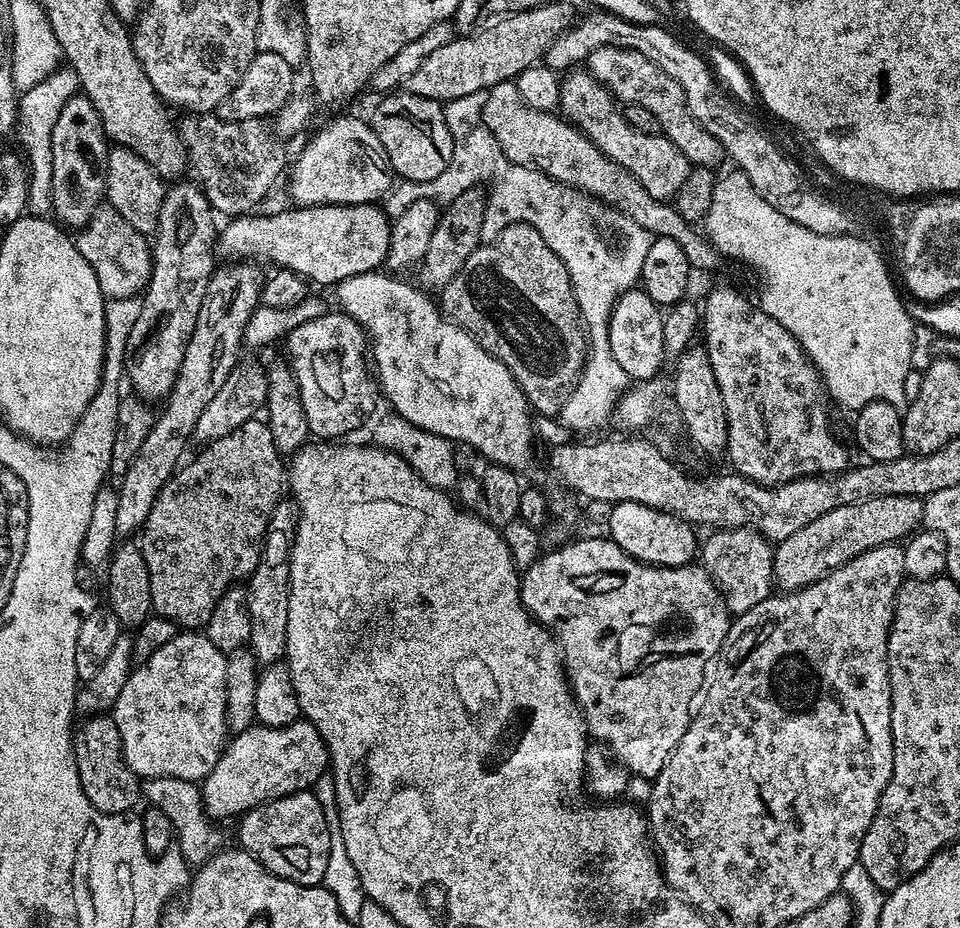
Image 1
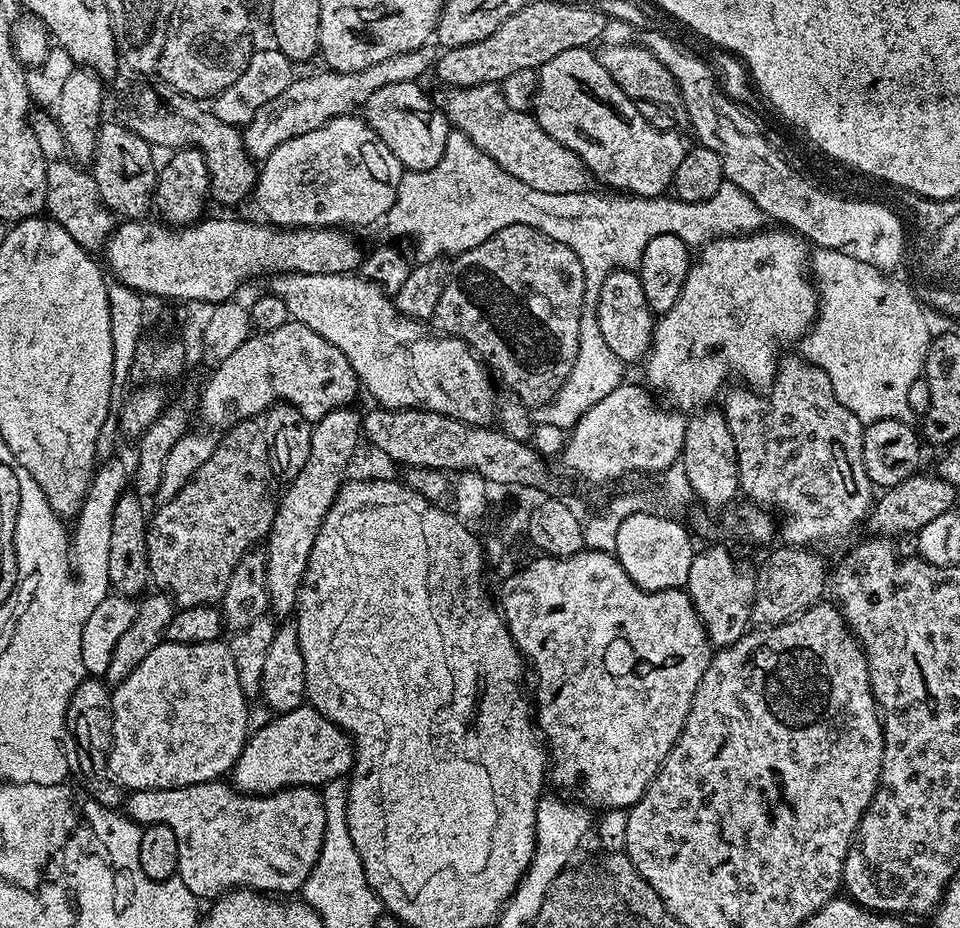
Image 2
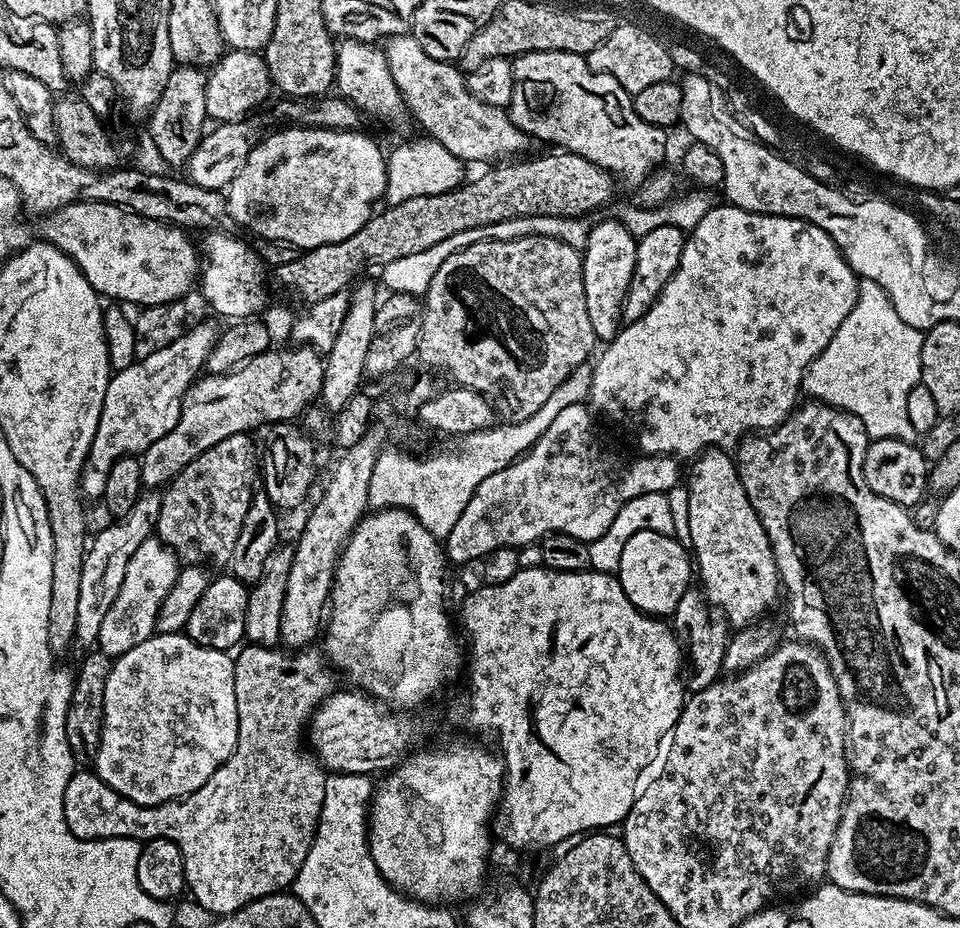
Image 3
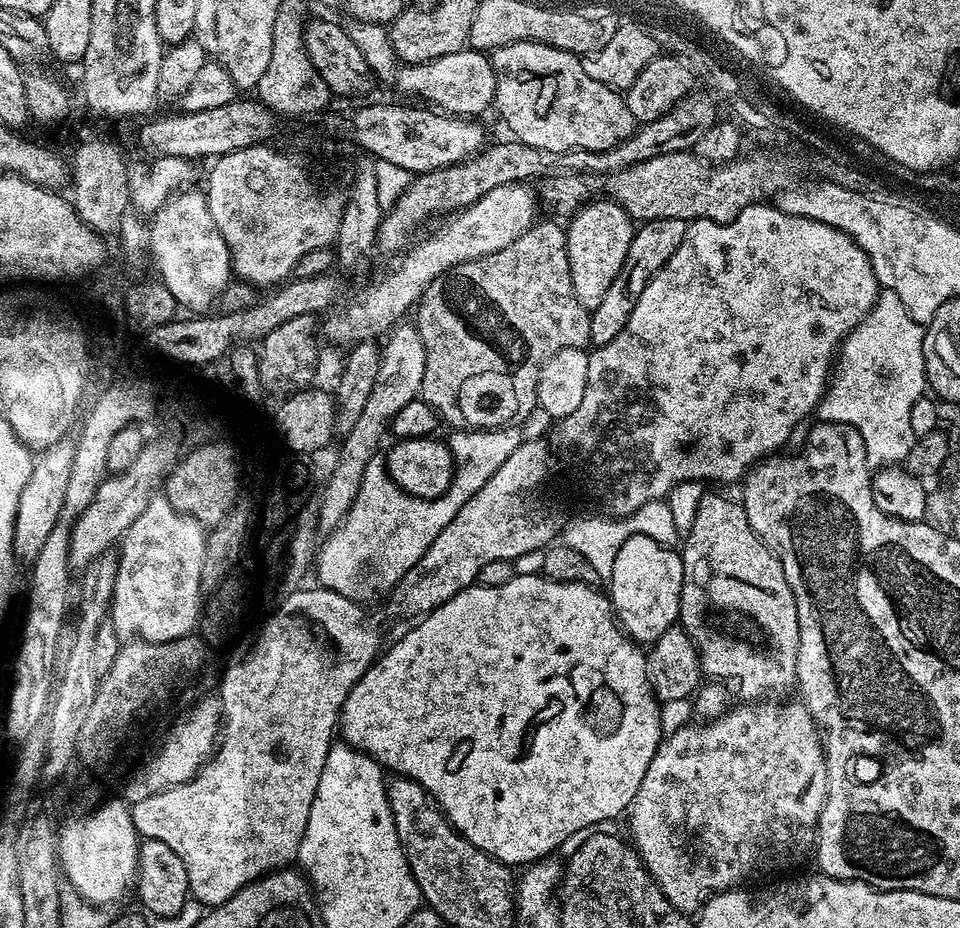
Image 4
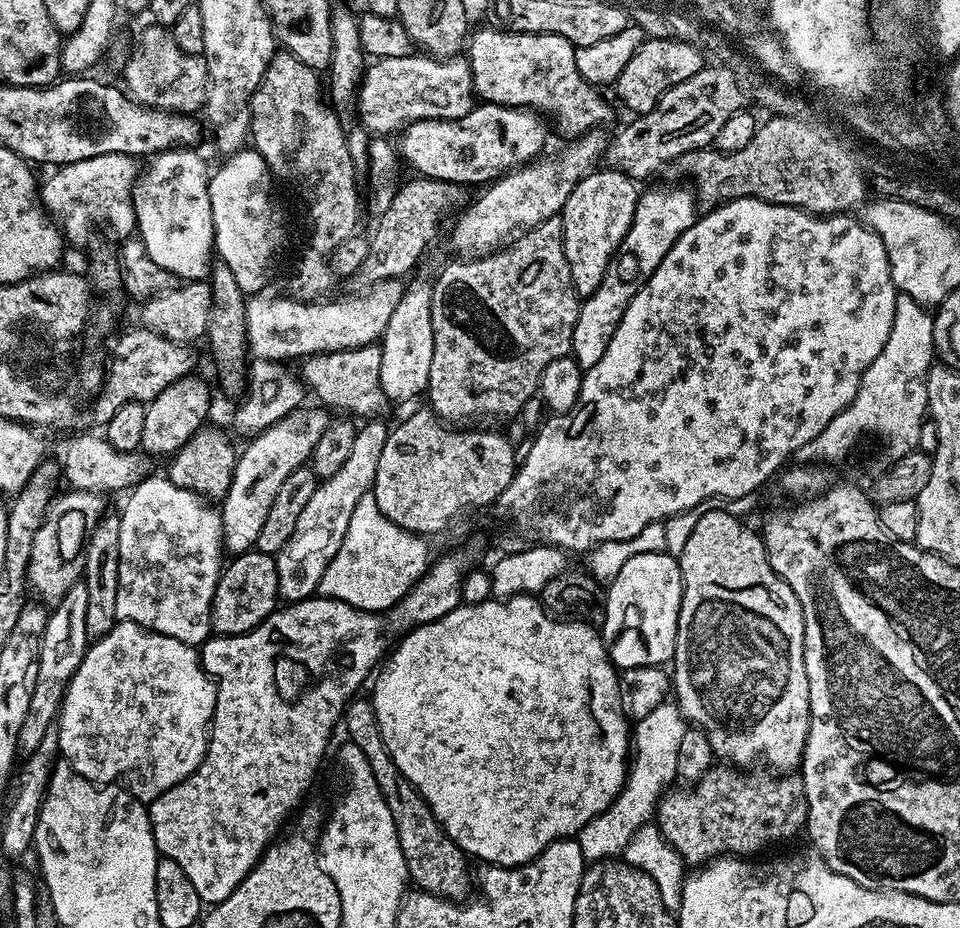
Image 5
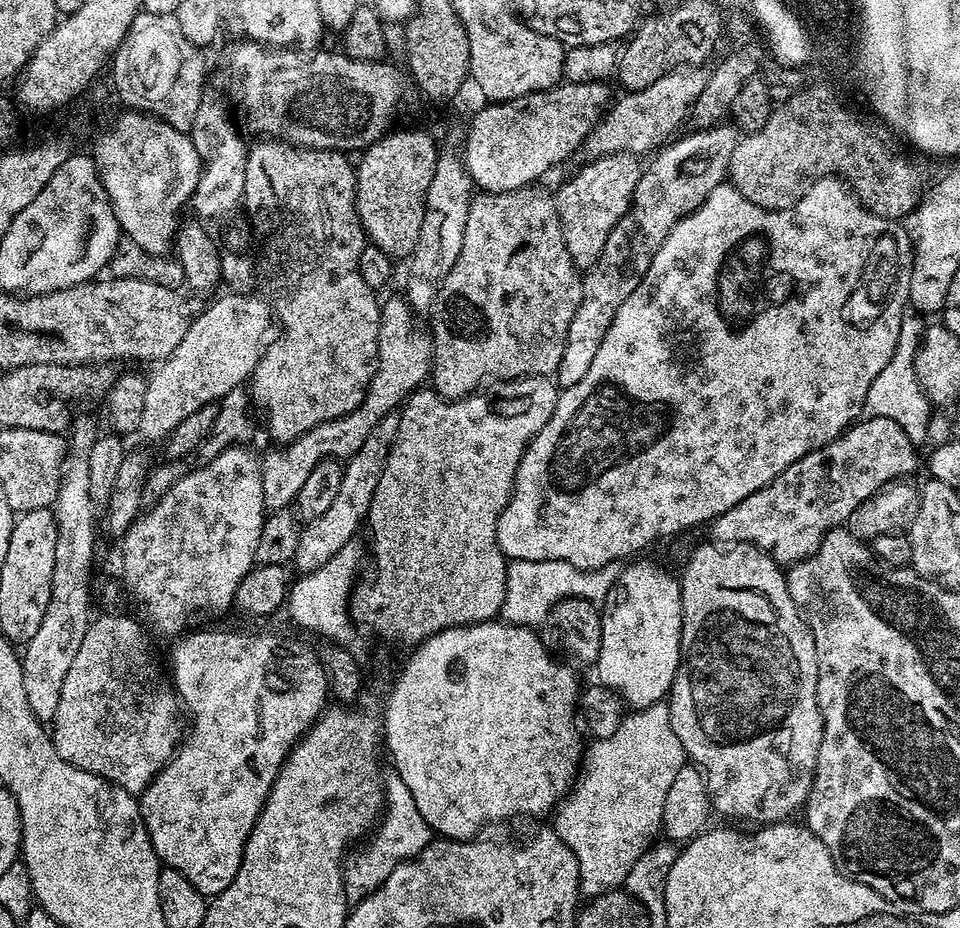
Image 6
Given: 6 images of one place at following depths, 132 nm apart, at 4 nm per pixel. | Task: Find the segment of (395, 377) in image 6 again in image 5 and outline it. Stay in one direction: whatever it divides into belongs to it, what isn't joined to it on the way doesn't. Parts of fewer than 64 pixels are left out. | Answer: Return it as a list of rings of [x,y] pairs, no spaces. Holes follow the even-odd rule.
[[[301,406],[295,412],[286,414],[276,424],[271,425],[262,432],[255,433],[249,439],[252,441],[245,446],[244,452],[242,448],[242,451],[237,455],[236,465],[234,466],[234,478],[230,482],[230,490],[224,496],[218,508],[222,518],[222,526],[224,527],[224,546],[229,553],[248,551],[251,553],[255,549],[258,533],[262,531],[262,525],[270,514],[270,506],[274,506],[274,498],[278,498],[278,490],[282,486],[282,482],[286,482],[286,478],[290,478],[290,474],[296,468],[303,468],[311,461],[313,448],[330,421],[327,411],[321,410],[319,407],[316,408]]]

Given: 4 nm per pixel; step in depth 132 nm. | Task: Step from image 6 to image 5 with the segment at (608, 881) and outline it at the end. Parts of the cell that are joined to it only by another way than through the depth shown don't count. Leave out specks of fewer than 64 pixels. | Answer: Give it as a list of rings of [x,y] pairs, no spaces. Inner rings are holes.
[[[675,702],[660,704],[658,710],[650,710],[646,718],[635,721],[634,747],[630,752],[628,779],[624,782],[624,789],[616,795],[616,801],[605,812],[594,817],[578,834],[585,861],[599,862],[619,857],[635,832],[653,819],[669,787],[667,784],[677,777],[678,754],[685,727],[685,718]]]

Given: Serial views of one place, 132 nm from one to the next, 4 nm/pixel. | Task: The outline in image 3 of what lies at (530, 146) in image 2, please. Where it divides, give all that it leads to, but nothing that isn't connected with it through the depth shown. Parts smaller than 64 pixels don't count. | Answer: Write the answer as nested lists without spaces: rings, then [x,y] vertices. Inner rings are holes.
[[[405,34],[402,36],[393,36],[383,45],[384,53],[386,54],[386,62],[390,64],[390,74],[394,74],[394,86],[398,86],[398,90],[402,94],[404,99],[404,105],[408,108],[411,119],[416,119],[422,127],[425,128],[427,135],[431,139],[437,140],[442,146],[446,146],[446,150],[450,150],[450,154],[454,154],[459,160],[465,162],[471,162],[471,160],[492,160],[488,162],[504,162],[509,158],[519,157],[521,154],[519,152],[524,152],[528,148],[528,143],[530,143],[530,137],[528,133],[523,132],[512,122],[511,116],[508,115],[507,111],[498,106],[488,105],[484,101],[480,101],[478,97],[475,97],[474,94],[468,88],[468,81],[466,79],[465,73],[461,71],[459,67],[453,61],[450,60],[439,60],[438,58],[430,58],[430,54],[426,54],[426,50],[422,50],[422,46],[418,46],[418,38],[414,38],[411,34]]]

